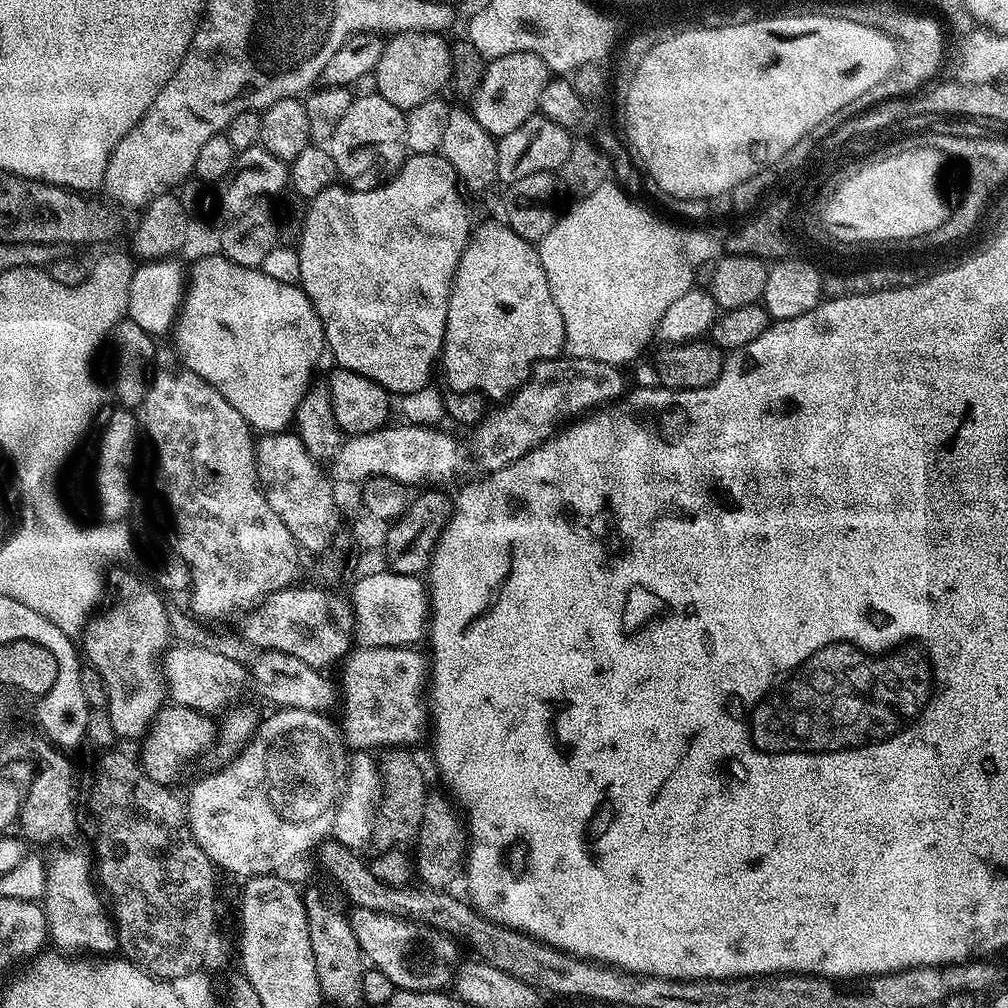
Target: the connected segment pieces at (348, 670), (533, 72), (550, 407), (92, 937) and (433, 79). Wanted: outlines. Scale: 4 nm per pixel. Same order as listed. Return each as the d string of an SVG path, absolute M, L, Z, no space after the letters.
M357 647L355 650L349 651L346 657L344 668L344 684L342 680L342 688L348 691L348 725L343 725L342 735L346 741L347 747L352 750L375 750L380 748L383 744L416 744L424 735L429 735L430 732L430 704L420 691L423 690L424 684L429 683L430 680L430 664L424 656L415 647L401 647L401 648L364 648Z
M519 52L506 54L506 58L487 61L484 77L470 100L470 111L478 123L494 138L518 130L522 122L537 115L542 90L548 85L550 73L546 62L538 54Z
M571 358L544 360L536 365L531 378L515 396L497 407L500 408L497 412L489 411L475 429L476 456L481 466L488 468L484 470L489 473L494 473L551 440L563 420L575 421L593 410L603 409L619 401L626 392L624 376L620 372L623 371L614 364Z
M83 855L56 856L56 864L46 864L48 877L42 907L48 923L51 947L56 947L53 949L60 954L71 954L70 952L112 954L118 948L116 929L106 911L101 893L94 887L94 872L86 860Z
M397 32L385 43L382 58L378 58L376 67L377 90L379 96L386 98L395 108L407 110L422 106L430 98L440 96L443 88L449 87L452 79L451 47L449 41L438 32Z

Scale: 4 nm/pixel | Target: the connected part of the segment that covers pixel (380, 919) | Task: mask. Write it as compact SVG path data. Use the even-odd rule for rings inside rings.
M355 907L349 913L349 919L363 957L380 969L397 991L439 992L453 983L460 961L457 941L449 934L407 918L364 908Z

